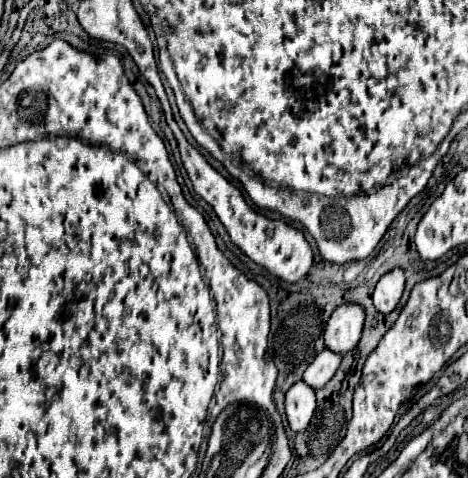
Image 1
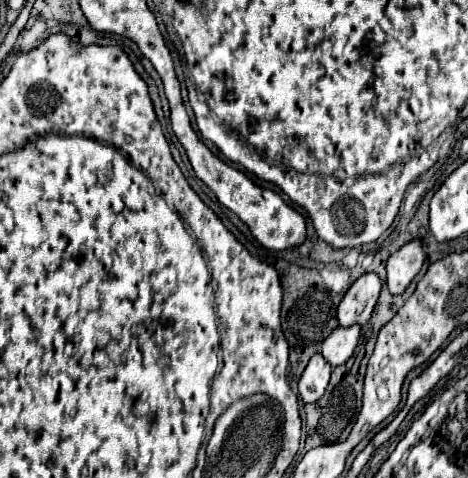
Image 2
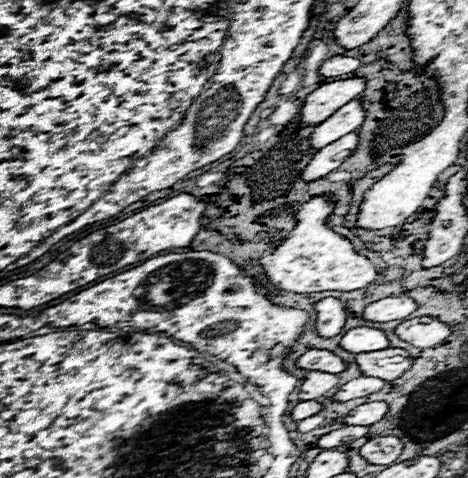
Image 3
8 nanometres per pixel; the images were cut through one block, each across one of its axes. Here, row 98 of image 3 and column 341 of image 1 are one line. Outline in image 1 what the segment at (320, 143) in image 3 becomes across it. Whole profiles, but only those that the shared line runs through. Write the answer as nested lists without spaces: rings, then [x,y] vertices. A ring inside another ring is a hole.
[[[324,348],[324,350],[314,358],[314,362],[306,368],[304,380],[306,380],[312,388],[320,390],[320,388],[334,376],[334,372],[338,370],[340,362],[342,362],[342,356],[340,356],[340,354],[336,354],[336,352],[332,352],[332,350]]]

